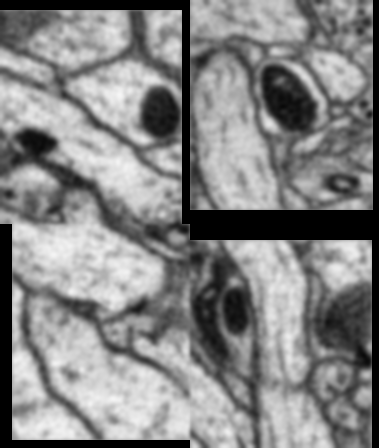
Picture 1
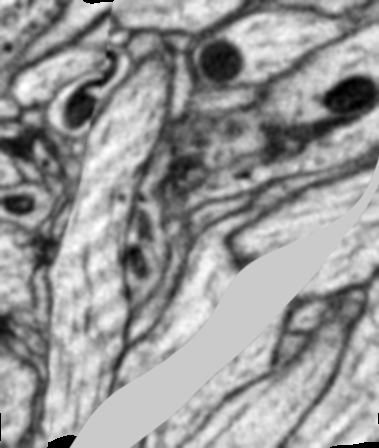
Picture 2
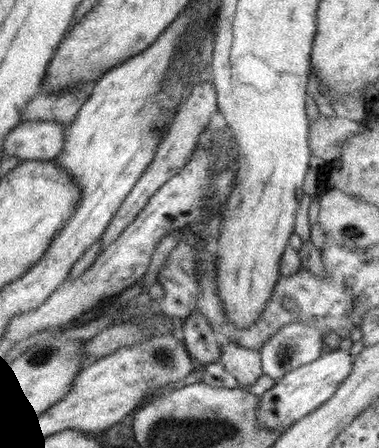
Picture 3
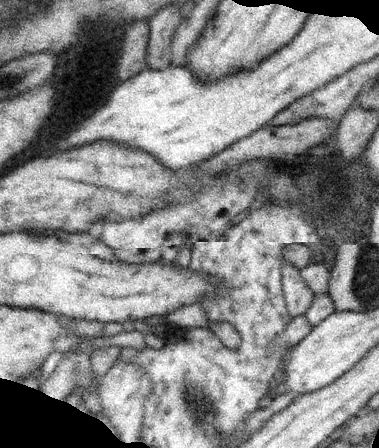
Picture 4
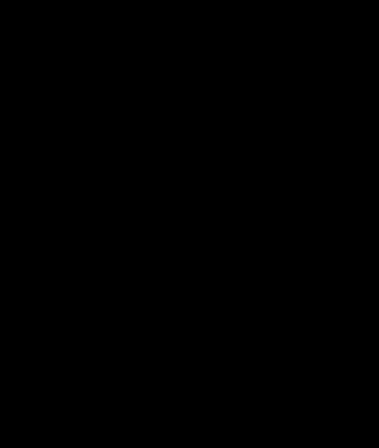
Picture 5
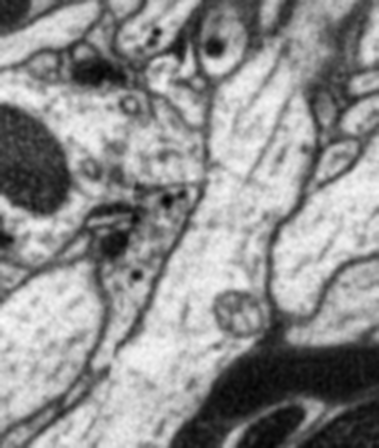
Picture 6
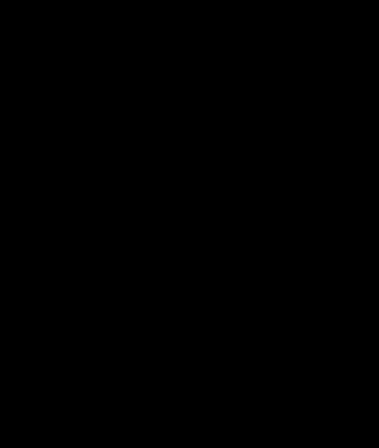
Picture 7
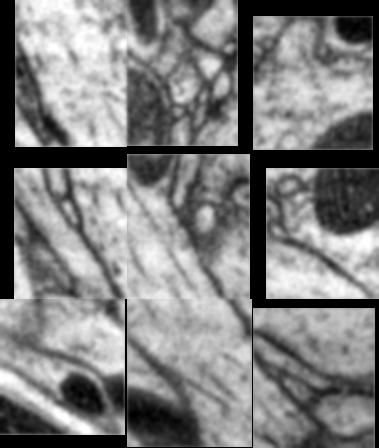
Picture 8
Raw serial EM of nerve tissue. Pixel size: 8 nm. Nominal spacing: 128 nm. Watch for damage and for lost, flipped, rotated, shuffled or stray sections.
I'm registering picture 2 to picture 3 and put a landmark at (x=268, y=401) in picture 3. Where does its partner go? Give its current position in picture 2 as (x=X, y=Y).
(x=134, y=21)

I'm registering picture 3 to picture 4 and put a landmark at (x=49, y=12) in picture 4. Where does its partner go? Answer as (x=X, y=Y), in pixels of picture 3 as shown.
(x=12, y=25)

